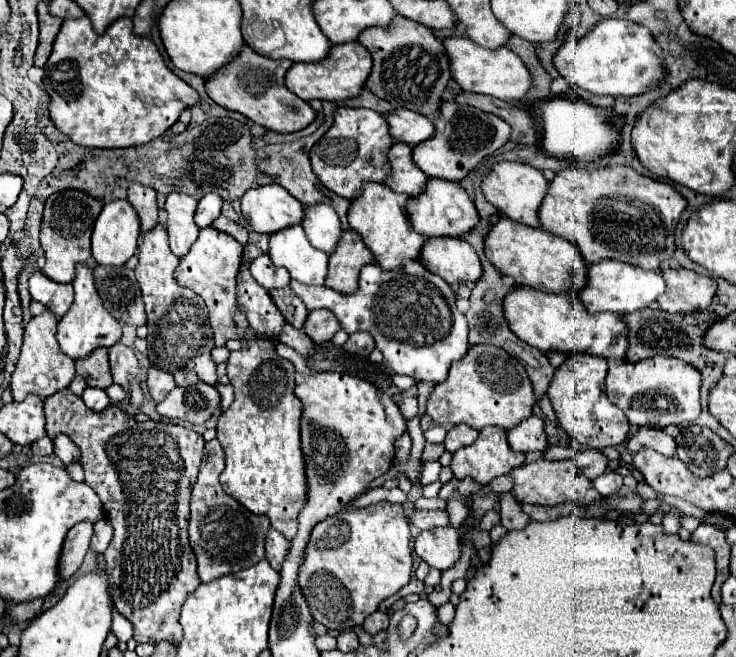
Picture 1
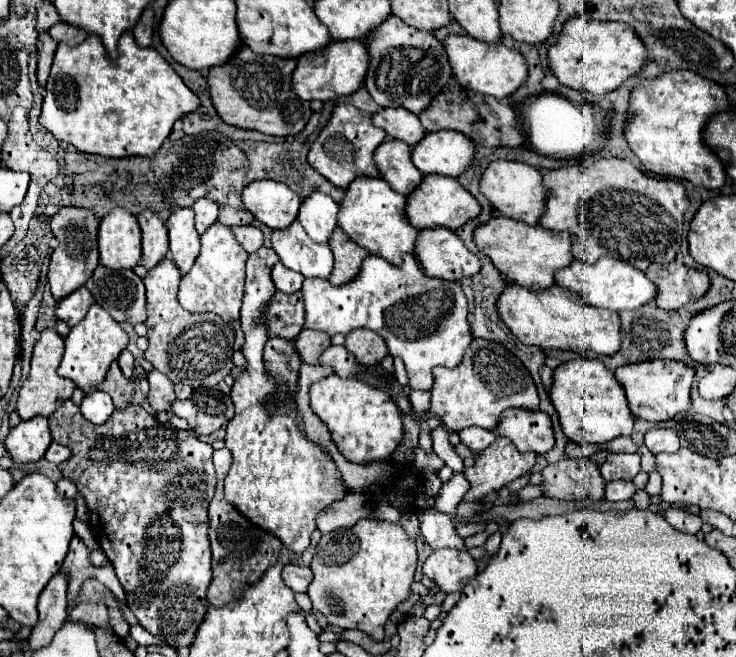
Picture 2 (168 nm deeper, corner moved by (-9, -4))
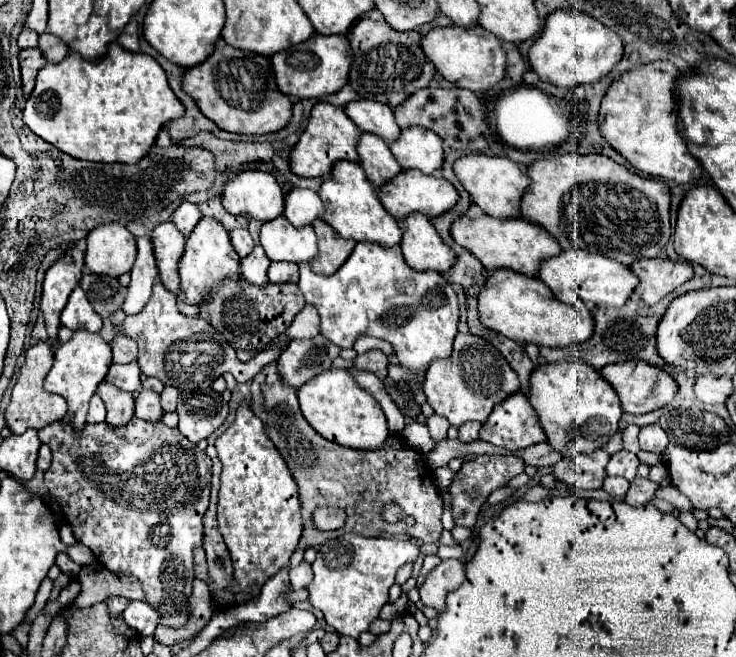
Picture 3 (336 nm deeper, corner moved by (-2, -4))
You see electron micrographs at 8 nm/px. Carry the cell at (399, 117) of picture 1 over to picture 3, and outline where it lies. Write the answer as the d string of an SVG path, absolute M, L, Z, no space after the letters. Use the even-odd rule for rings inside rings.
M361 99L361 101L351 101L345 107L345 113L353 119L353 123L359 125L361 131L375 133L385 143L393 143L401 135L401 129L397 125L397 121L393 117L393 109L389 105Z

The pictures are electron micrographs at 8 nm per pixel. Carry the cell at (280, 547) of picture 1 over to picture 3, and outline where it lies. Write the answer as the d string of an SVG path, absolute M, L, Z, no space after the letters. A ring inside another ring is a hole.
M299 563L297 567L293 567L289 571L289 585L295 591L305 589L311 581L313 581L313 573L311 573L311 565L307 565L307 563Z

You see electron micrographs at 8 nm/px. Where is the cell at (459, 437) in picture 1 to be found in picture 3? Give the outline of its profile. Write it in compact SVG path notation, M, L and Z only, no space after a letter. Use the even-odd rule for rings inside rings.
M469 421L469 423L461 425L459 427L459 441L461 443L475 441L479 437L479 429L481 429L481 423L477 423L477 421Z

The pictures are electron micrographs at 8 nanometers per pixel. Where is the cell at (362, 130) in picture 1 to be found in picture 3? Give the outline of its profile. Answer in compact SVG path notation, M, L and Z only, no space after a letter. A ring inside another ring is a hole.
M317 103L311 111L307 129L291 153L291 171L301 177L327 177L337 161L359 161L357 143L361 135L363 131L345 115L345 109L331 103Z

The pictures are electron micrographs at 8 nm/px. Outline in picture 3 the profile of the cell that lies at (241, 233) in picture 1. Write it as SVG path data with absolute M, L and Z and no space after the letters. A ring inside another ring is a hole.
M233 229L231 233L231 243L235 247L235 251L239 253L239 257L247 257L249 251L253 249L253 239L249 235L247 229Z

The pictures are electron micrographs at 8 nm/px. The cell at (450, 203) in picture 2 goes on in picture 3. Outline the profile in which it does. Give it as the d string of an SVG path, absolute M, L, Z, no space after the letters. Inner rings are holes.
M401 171L401 177L389 181L389 185L385 185L385 189L379 189L377 193L379 193L385 209L395 219L409 217L411 213L423 213L423 215L433 219L433 217L439 217L439 215L451 211L459 201L457 189L447 179L425 175L421 171Z

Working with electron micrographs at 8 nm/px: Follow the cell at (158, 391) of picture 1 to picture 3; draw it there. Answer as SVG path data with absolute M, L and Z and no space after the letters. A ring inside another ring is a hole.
M143 389L135 399L135 417L141 417L145 421L157 421L161 419L161 415L163 409L159 393L155 393L153 389Z

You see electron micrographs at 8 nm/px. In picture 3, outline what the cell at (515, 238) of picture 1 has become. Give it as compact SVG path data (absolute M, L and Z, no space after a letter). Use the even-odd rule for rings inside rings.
M463 215L453 223L451 233L453 233L453 239L465 249L469 249L483 263L487 271L503 267L527 277L537 277L541 263L561 253L561 247L557 239L551 237L551 233L547 233L539 225L533 225L521 217L497 219L497 217L481 215L479 219L469 219Z

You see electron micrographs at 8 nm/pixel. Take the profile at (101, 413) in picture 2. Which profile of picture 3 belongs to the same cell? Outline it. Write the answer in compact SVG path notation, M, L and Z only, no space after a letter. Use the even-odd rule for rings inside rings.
M93 395L91 399L91 407L89 407L89 415L87 415L87 423L103 423L105 421L105 405L101 399L97 399Z

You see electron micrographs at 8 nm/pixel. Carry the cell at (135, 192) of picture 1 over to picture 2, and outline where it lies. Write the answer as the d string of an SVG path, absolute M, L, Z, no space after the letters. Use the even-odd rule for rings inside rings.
M142 211L138 215L138 223L142 229L142 261L146 269L156 267L168 253L168 229L164 221L152 211Z

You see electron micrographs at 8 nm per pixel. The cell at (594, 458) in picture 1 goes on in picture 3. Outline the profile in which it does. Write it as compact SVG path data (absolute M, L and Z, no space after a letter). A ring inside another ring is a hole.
M619 451L609 459L605 473L607 475L619 475L619 477L625 477L627 481L633 481L637 475L637 467L639 467L637 455L629 453L629 451Z

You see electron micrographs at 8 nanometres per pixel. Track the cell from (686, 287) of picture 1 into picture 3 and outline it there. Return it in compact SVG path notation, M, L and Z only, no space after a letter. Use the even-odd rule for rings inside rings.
M641 259L629 267L639 277L637 295L647 303L655 305L667 297L673 289L693 277L693 267L685 261L671 259Z

